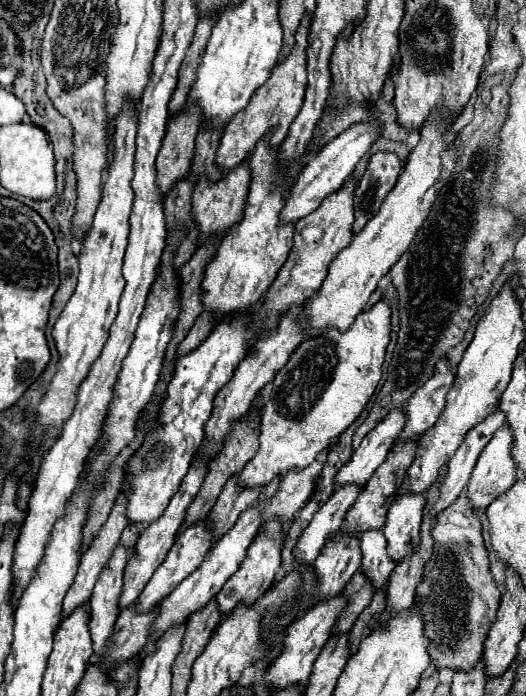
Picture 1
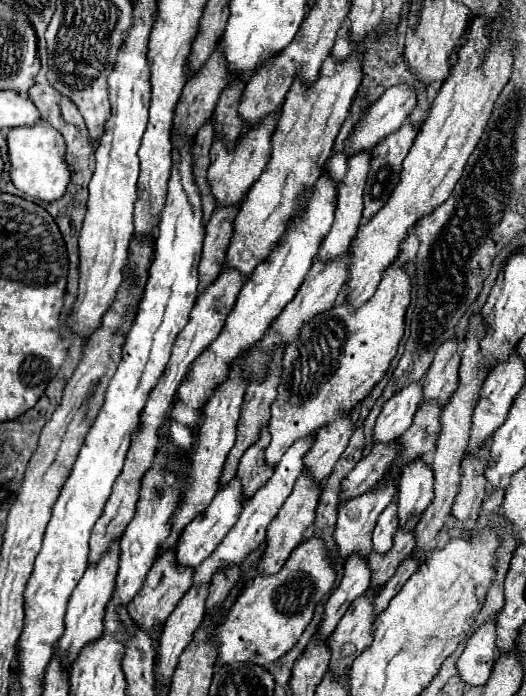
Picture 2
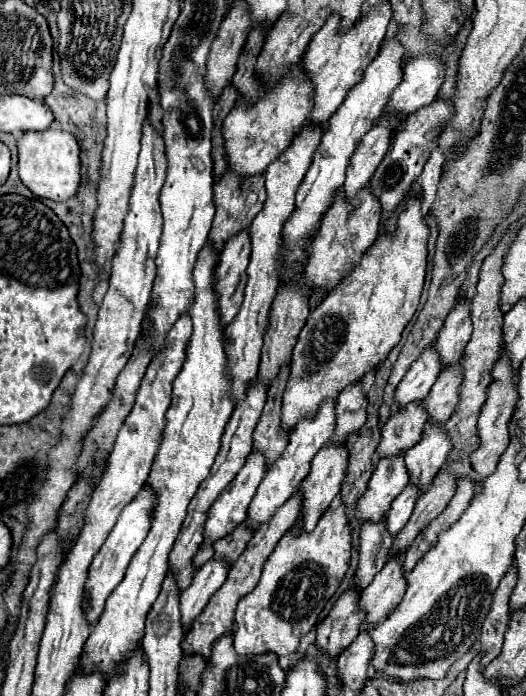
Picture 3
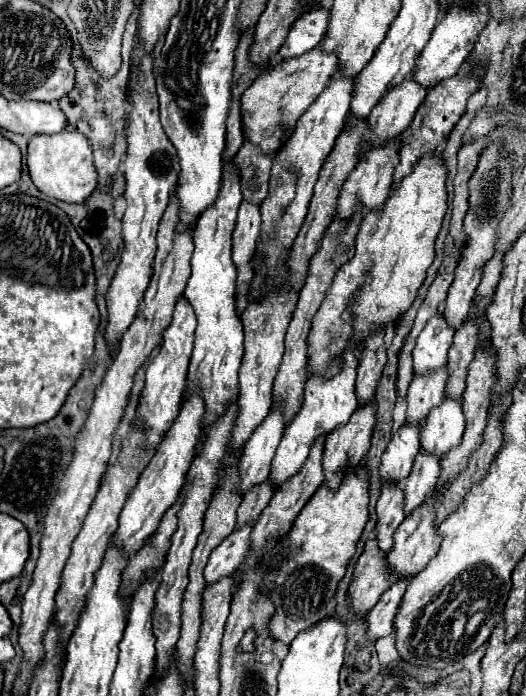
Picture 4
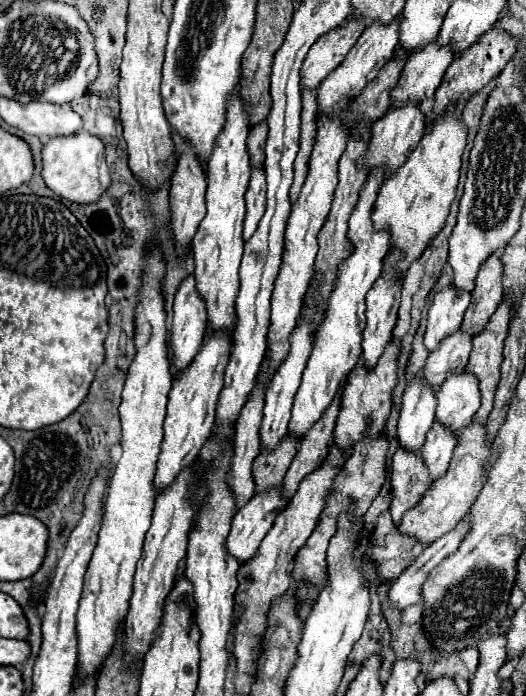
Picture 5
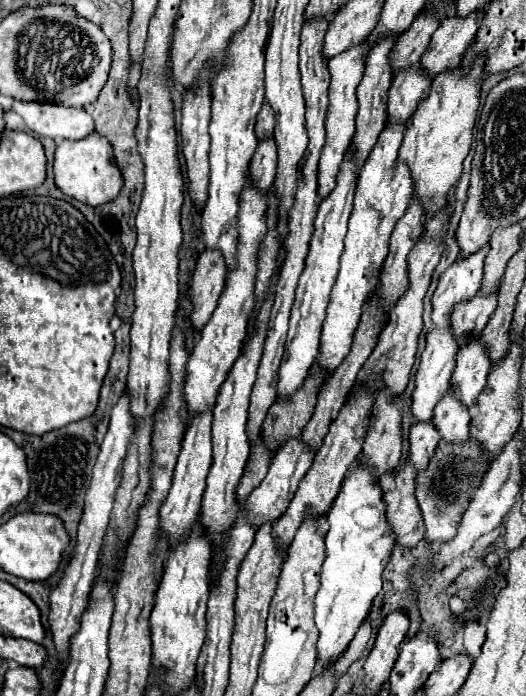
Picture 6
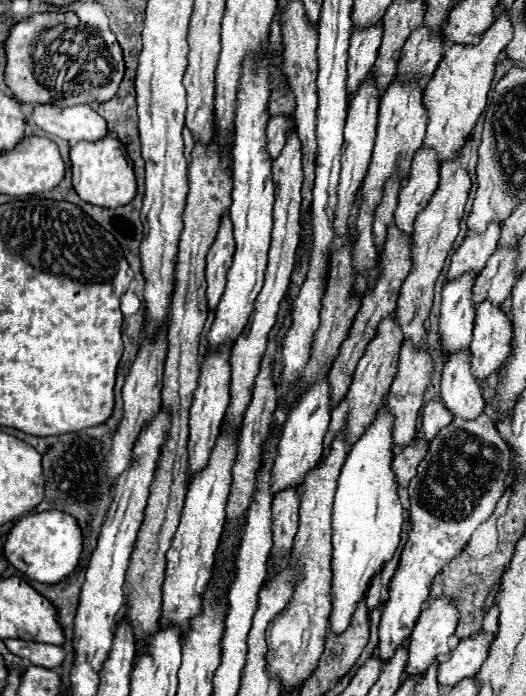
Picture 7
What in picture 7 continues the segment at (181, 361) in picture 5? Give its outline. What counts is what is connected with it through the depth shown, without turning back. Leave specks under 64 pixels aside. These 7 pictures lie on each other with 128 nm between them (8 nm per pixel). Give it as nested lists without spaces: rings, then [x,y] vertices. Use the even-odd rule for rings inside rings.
[[[226,212],[222,216],[218,236],[216,236],[216,240],[214,240],[214,244],[212,244],[212,248],[208,250],[208,256],[206,256],[206,262],[208,262],[206,264],[206,282],[208,282],[206,296],[208,296],[208,308],[210,310],[214,310],[218,306],[218,302],[224,294],[226,272],[232,266],[234,252],[236,252],[234,224],[232,224],[230,214]]]

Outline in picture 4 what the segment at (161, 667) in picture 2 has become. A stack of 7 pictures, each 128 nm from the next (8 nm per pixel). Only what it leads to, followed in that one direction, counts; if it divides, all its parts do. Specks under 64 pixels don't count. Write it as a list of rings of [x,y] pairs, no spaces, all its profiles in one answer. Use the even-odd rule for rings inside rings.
[[[256,522],[244,524],[240,530],[226,536],[210,554],[210,560],[204,570],[206,584],[212,584],[212,580],[218,580],[220,576],[230,576],[238,570],[238,566],[246,560],[250,552],[250,536]]]

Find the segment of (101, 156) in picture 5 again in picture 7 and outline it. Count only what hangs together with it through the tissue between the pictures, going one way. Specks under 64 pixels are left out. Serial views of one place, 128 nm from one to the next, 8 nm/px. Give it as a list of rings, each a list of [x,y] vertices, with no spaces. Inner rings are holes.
[[[108,134],[104,140],[98,142],[78,142],[70,148],[70,160],[72,160],[72,184],[74,190],[82,200],[94,206],[104,208],[120,208],[138,192],[136,186],[136,174],[134,164],[128,158],[126,146],[112,134]]]

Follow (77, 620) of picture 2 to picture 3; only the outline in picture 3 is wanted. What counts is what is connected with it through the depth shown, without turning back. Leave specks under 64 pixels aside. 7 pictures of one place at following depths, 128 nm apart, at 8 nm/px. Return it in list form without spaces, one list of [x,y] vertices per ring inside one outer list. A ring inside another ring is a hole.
[[[144,484],[144,488],[136,494],[136,498],[130,504],[126,504],[126,508],[120,512],[120,518],[118,518],[116,526],[112,528],[112,532],[106,538],[104,546],[100,548],[100,552],[94,556],[92,566],[90,566],[90,576],[88,576],[88,582],[86,582],[86,596],[90,600],[90,602],[86,602],[86,608],[88,608],[90,624],[98,622],[100,612],[104,610],[106,598],[120,584],[120,580],[122,580],[132,556],[136,554],[140,544],[146,540],[146,536],[150,532],[150,526],[152,526],[154,508],[156,508],[156,492],[152,490],[150,484]]]

